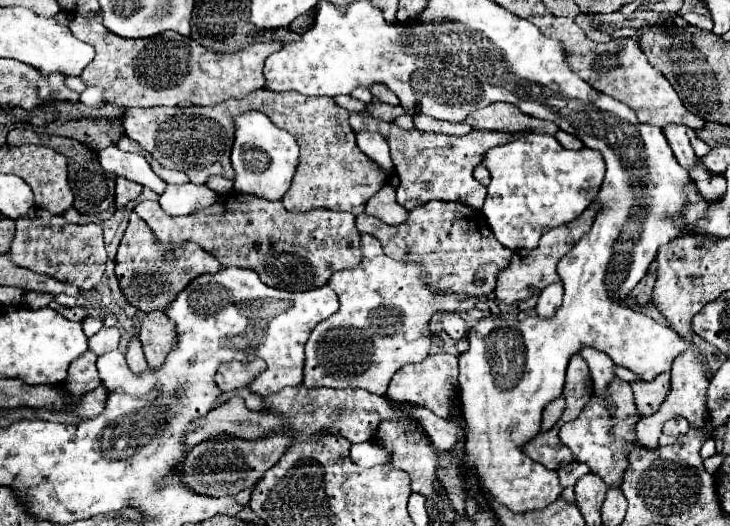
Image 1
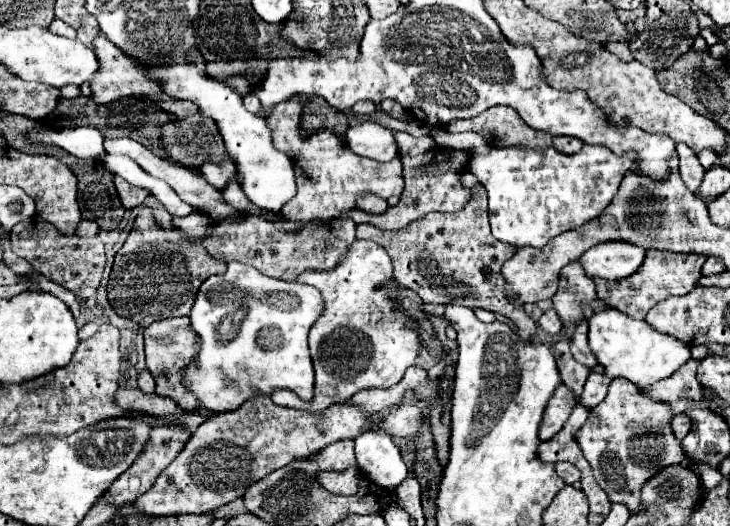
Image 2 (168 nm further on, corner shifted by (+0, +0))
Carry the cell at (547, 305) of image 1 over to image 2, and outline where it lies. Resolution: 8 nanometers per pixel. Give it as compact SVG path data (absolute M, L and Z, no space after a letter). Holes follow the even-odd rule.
M546 310L546 312L542 314L542 318L538 320L538 324L540 324L540 328L542 328L546 334L550 334L550 336L556 336L556 334L562 330L562 322L560 322L556 310Z

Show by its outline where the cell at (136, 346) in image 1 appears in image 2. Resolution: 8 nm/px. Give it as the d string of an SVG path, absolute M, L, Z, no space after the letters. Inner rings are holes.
M148 370L140 372L140 376L138 376L138 388L140 388L144 394L152 394L152 392L154 392L156 384L154 384L154 378L152 378L152 374L150 374Z

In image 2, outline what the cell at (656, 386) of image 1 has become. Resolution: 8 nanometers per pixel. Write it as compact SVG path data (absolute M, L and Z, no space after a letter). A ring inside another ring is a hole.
M690 358L676 374L648 386L646 394L650 394L654 400L666 402L676 414L686 412L690 408L690 402L694 402L694 406L710 408L710 404L706 402L706 398L702 394L698 380L696 380L698 364L700 364L700 360Z

